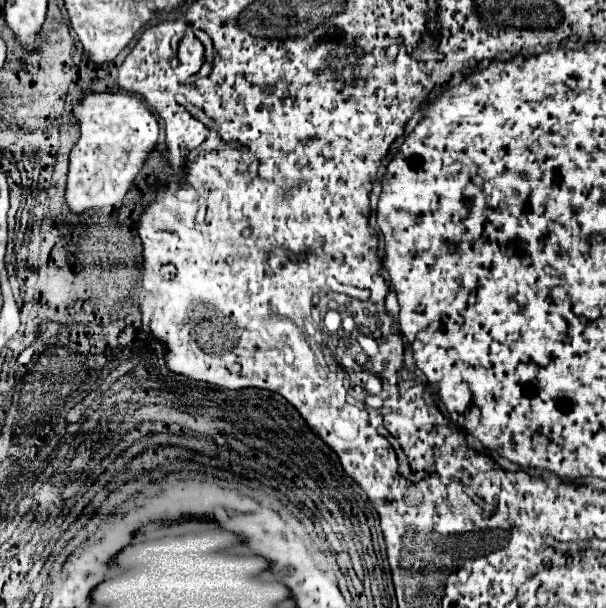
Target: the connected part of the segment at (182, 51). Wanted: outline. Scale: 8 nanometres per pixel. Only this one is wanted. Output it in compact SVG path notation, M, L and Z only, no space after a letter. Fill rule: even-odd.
M192 31L184 33L184 39L182 39L180 43L182 43L182 47L176 51L178 65L174 65L174 67L178 69L178 79L180 79L180 83L184 83L192 73L196 73L196 71L200 69L202 59L204 59L204 55L202 55L202 53L204 53L204 47L202 47L202 43L194 37ZM188 61L192 61L192 65L196 65L196 67L184 69L184 67L188 67L188 65L186 65Z

